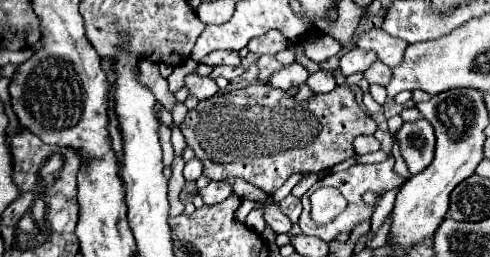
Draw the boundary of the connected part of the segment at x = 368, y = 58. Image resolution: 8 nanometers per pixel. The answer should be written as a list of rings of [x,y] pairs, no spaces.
[[[350,49],[340,59],[340,71],[344,77],[352,73],[364,73],[376,61],[376,53],[364,49]]]

